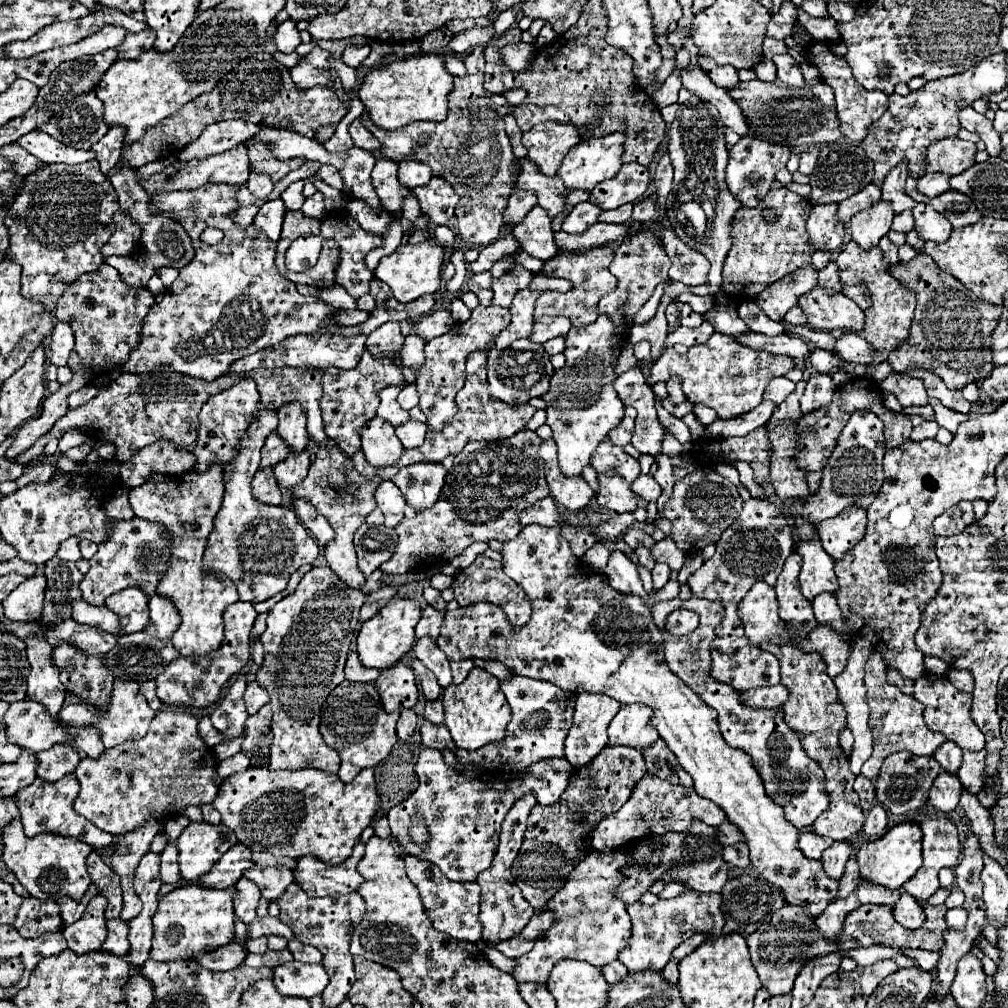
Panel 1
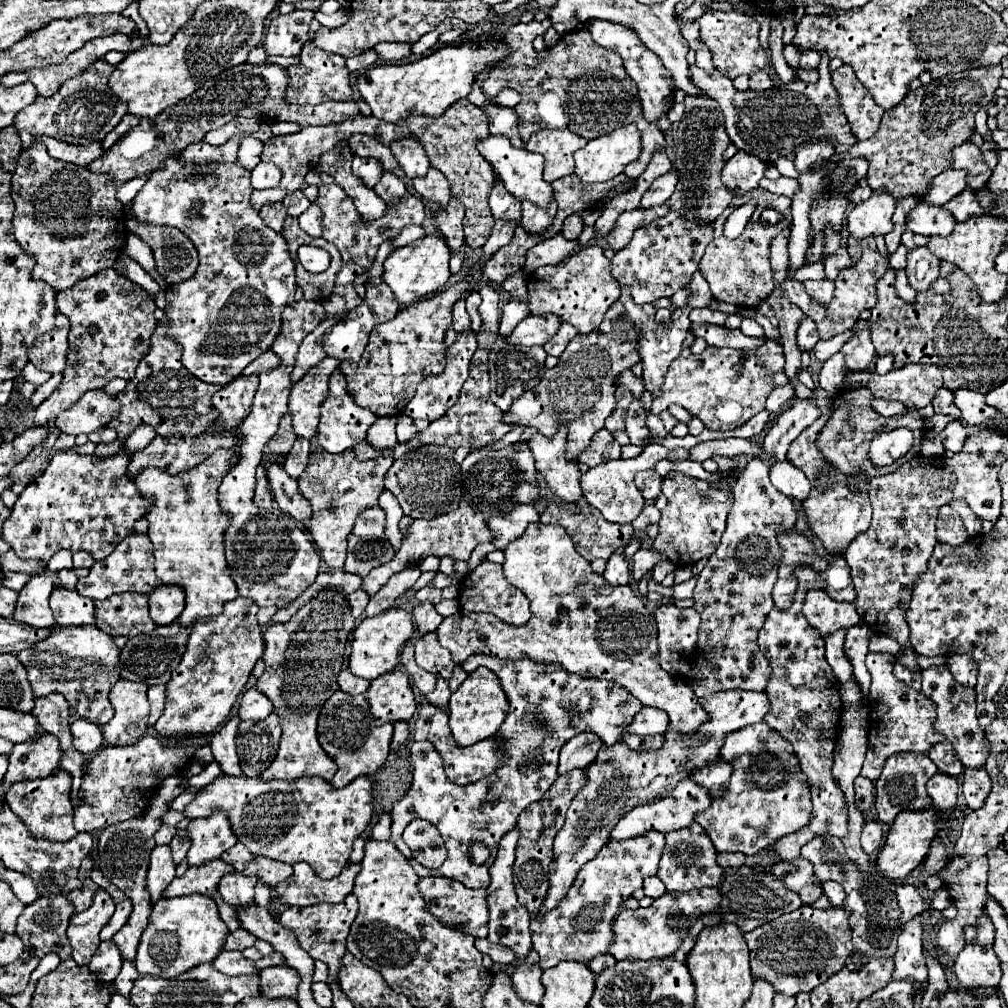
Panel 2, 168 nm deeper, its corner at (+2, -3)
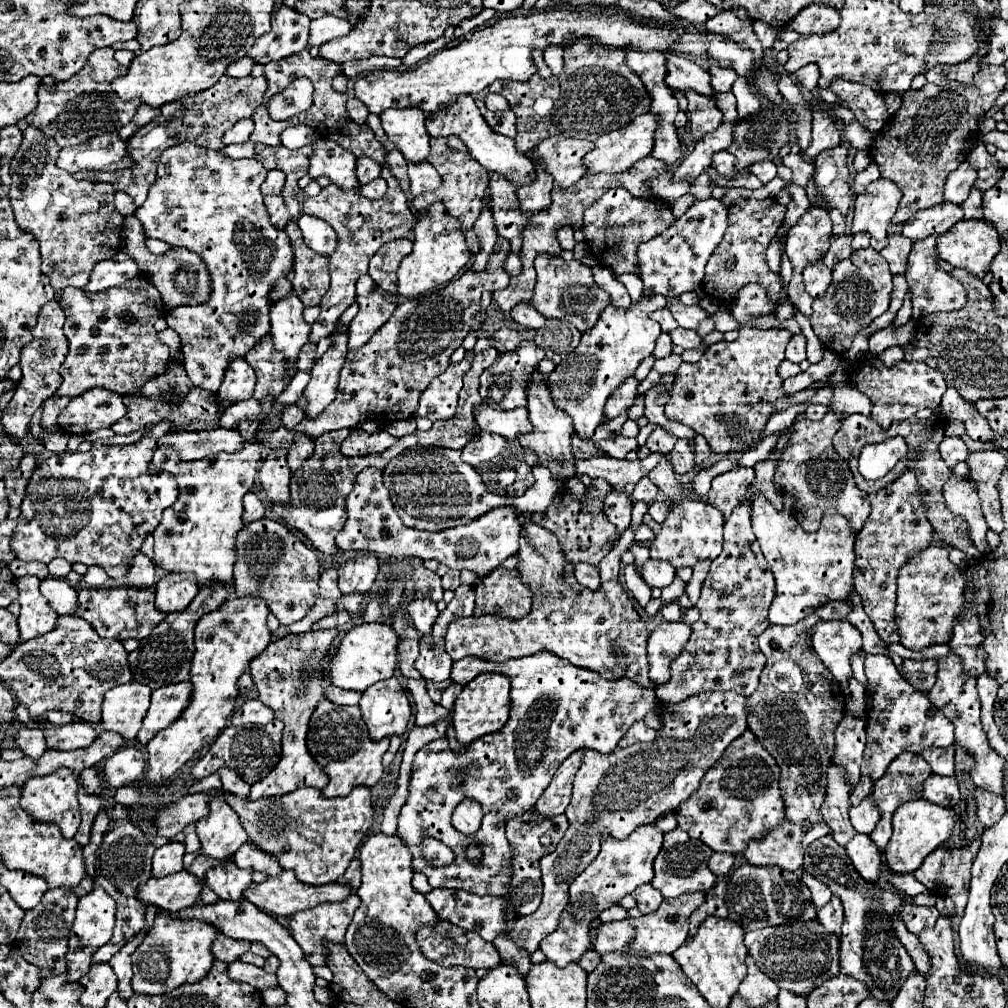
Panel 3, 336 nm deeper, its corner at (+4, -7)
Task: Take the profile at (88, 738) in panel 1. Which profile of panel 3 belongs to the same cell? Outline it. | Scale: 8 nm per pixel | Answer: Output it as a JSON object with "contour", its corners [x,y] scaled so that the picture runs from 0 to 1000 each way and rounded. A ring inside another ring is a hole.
{"contour":[[[72,715],[68,719],[63,719],[61,723],[45,723],[43,727],[49,737],[49,743],[63,743],[63,745],[84,743],[96,731],[92,719],[84,715]]]}

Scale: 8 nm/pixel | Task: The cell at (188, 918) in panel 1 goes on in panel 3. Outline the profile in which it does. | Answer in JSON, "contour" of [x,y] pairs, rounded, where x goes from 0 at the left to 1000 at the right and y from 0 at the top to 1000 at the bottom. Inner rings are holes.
{"contour":[[[158,906],[154,918],[144,928],[144,934],[132,945],[132,983],[144,987],[160,987],[172,983],[176,977],[193,975],[195,971],[207,965],[211,949],[211,934],[217,924],[211,918],[205,918],[197,912],[174,912],[172,908]]]}

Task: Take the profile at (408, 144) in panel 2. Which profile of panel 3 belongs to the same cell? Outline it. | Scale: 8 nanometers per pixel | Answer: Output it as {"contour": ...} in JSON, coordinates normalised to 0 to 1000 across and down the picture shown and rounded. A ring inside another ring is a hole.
{"contour":[[[382,108],[376,114],[382,134],[400,152],[406,162],[420,162],[426,154],[426,134],[422,128],[422,112],[418,108]]]}

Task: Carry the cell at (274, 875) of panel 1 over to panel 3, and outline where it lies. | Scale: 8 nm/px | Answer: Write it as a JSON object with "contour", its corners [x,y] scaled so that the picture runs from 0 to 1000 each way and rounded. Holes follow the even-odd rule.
{"contour":[[[243,836],[237,840],[237,844],[231,848],[231,856],[235,860],[243,860],[243,862],[251,862],[251,864],[259,864],[265,870],[275,870],[281,866],[281,860],[275,856],[275,852],[259,842],[255,842],[249,836]]]}

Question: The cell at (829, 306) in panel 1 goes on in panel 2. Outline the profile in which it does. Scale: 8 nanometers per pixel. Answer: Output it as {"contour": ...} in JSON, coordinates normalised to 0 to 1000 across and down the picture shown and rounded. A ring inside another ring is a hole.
{"contour":[[[814,277],[814,279],[799,279],[797,281],[801,291],[813,299],[813,301],[822,301],[826,297],[826,287],[828,287],[828,281],[822,279],[822,277]]]}

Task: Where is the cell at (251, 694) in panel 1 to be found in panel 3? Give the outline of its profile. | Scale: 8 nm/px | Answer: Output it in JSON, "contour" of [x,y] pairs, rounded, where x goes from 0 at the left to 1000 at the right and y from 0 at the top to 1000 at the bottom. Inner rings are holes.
{"contour":[[[245,693],[231,709],[229,709],[229,717],[231,719],[263,719],[271,713],[271,705],[261,699],[257,693]]]}

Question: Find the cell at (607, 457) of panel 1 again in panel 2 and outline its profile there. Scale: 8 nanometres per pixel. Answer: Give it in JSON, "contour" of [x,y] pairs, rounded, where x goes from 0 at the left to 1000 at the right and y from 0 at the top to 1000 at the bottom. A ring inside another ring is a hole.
{"contour":[[[596,426],[586,436],[586,441],[578,449],[574,449],[572,457],[580,459],[584,463],[590,463],[590,461],[594,461],[598,457],[614,455],[614,451],[616,451],[616,441],[608,436],[608,432],[602,426]]]}

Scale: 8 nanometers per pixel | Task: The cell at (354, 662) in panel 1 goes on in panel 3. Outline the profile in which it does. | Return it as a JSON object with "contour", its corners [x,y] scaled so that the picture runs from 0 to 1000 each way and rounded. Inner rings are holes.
{"contour":[[[324,680],[322,682],[322,691],[334,699],[354,699],[358,693],[356,686],[344,686],[332,680]]]}

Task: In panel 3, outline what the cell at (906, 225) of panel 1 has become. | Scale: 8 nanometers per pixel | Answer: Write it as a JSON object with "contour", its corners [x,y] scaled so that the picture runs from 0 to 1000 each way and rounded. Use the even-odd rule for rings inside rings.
{"contour":[[[928,233],[920,235],[920,237],[914,237],[914,239],[908,239],[906,245],[904,245],[904,251],[900,255],[900,269],[898,269],[898,275],[900,275],[900,281],[906,289],[906,314],[912,316],[914,313],[918,311],[926,311],[926,309],[947,309],[947,307],[953,307],[959,299],[959,291],[955,287],[955,283],[945,277],[939,269],[934,269],[928,259],[930,259],[930,251],[928,251]]]}

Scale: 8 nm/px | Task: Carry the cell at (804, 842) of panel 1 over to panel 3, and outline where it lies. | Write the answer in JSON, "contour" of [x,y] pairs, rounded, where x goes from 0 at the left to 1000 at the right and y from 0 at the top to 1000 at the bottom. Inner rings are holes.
{"contour":[[[824,828],[803,838],[799,844],[797,864],[818,876],[836,896],[838,914],[834,920],[834,965],[862,977],[866,989],[886,993],[894,973],[898,973],[902,963],[906,963],[906,953],[886,924],[886,910],[892,910],[892,900],[898,896],[898,890],[888,882],[876,882],[870,876],[858,874],[846,860],[838,840],[830,838]]]}

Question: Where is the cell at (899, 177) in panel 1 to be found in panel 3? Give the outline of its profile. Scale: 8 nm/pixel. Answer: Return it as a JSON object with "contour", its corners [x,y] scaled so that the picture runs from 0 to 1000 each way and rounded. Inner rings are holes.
{"contour":[[[884,221],[882,223],[882,241],[878,247],[874,247],[872,251],[878,255],[878,259],[882,261],[884,271],[898,271],[898,259],[902,253],[902,247],[906,243],[904,237],[894,233],[894,225],[896,221]]]}

